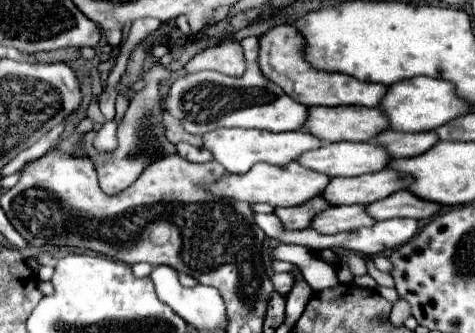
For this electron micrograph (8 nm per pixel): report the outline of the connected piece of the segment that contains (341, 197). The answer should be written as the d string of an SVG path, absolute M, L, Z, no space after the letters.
M390 169L360 177L332 177L326 189L322 191L322 197L330 205L366 205L404 189L408 181L408 175L400 175Z

